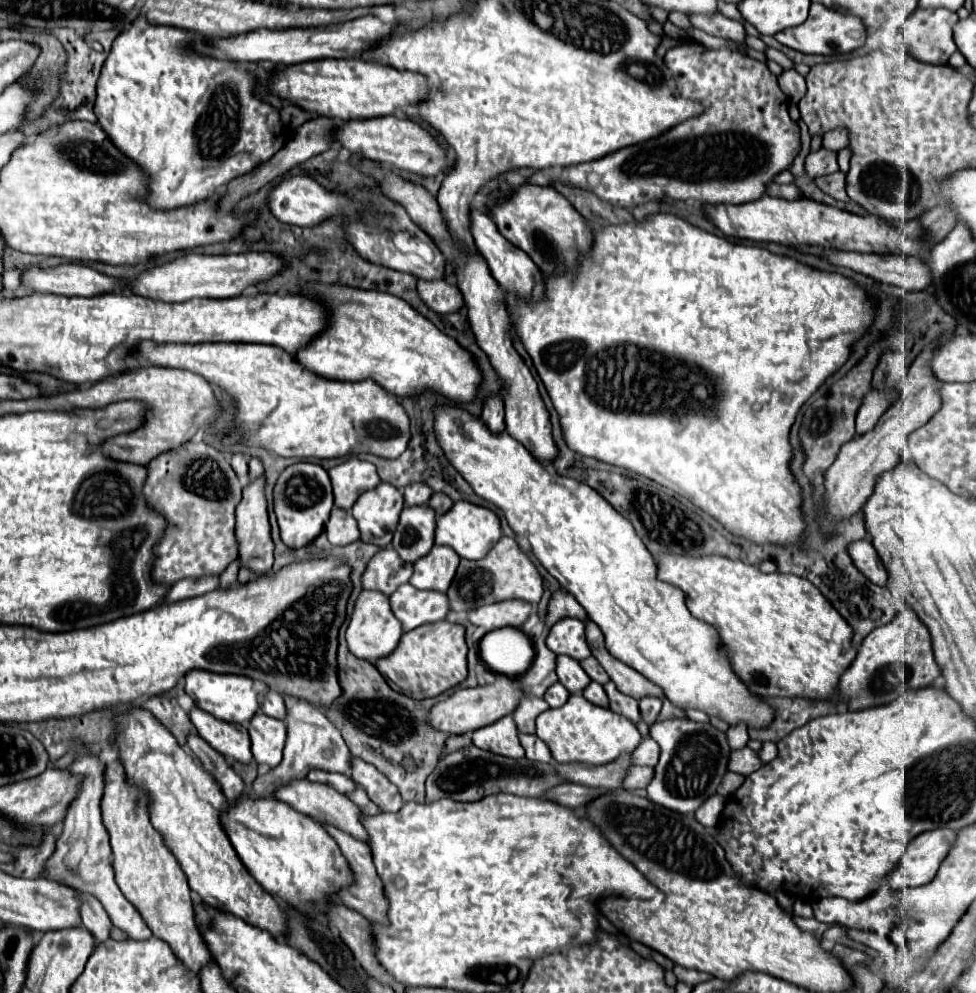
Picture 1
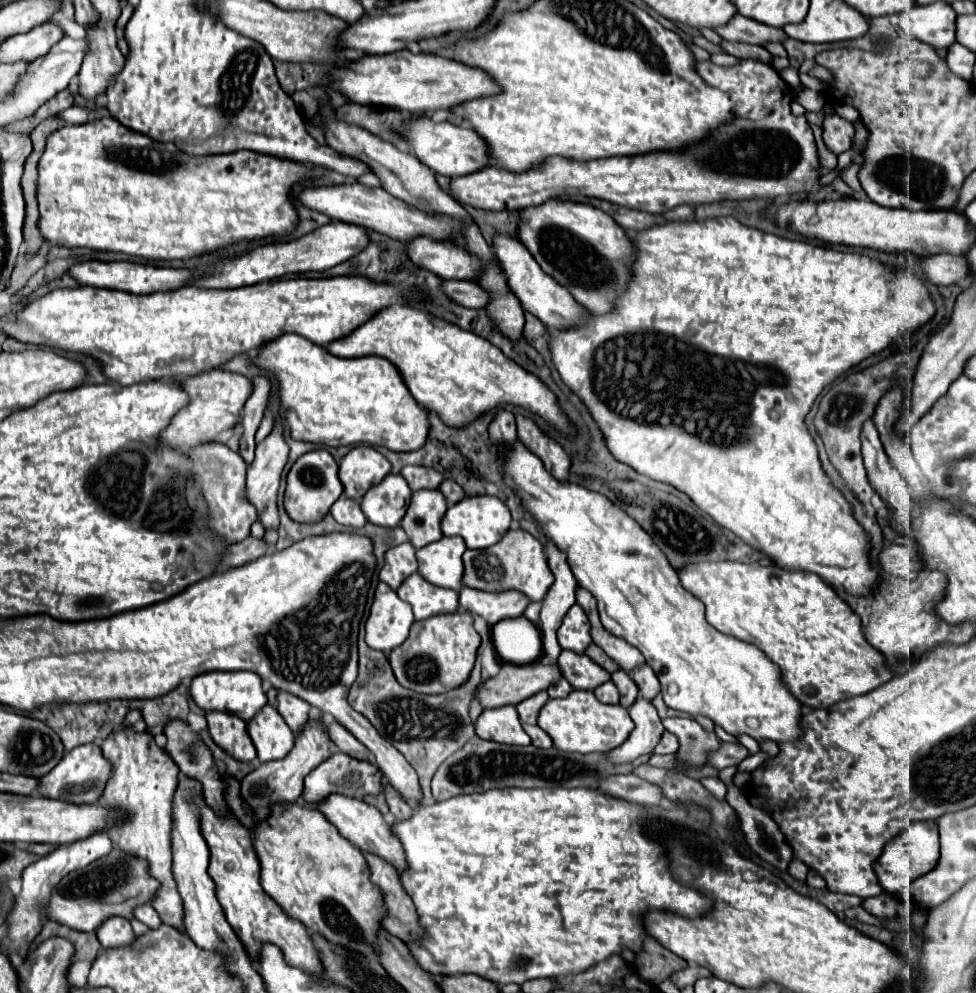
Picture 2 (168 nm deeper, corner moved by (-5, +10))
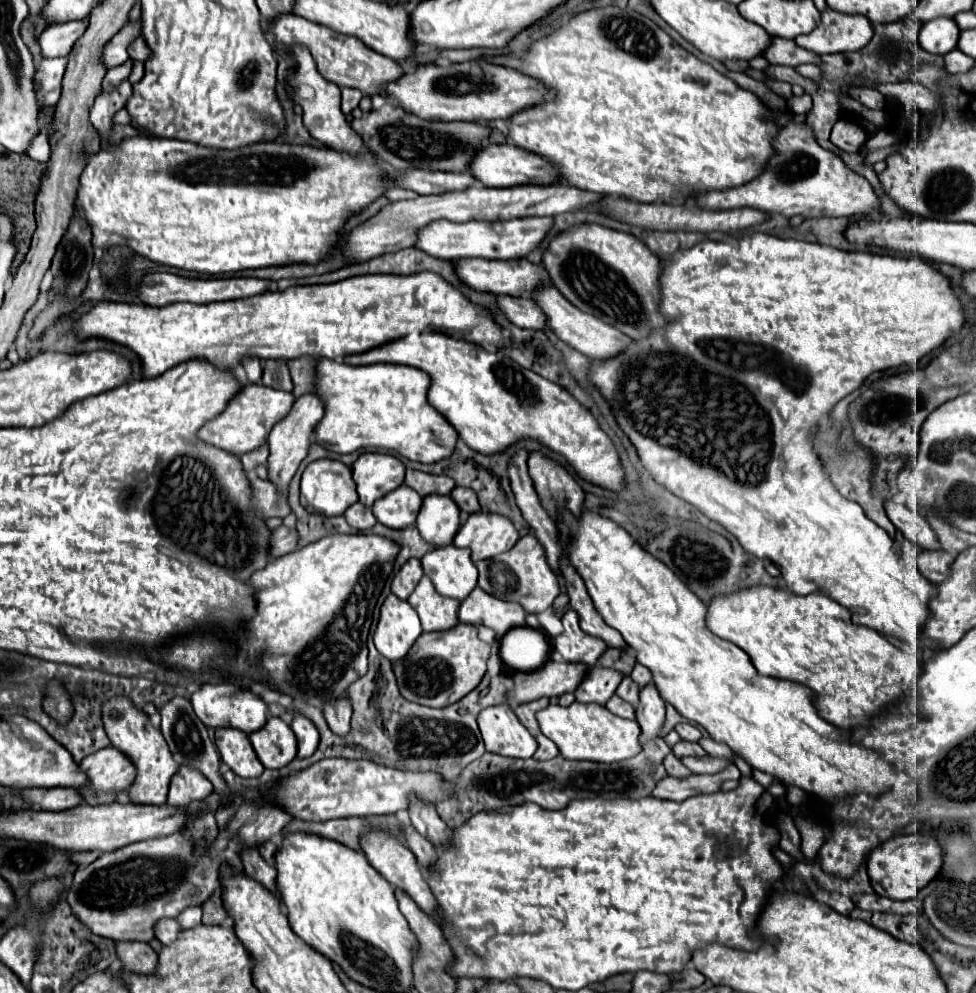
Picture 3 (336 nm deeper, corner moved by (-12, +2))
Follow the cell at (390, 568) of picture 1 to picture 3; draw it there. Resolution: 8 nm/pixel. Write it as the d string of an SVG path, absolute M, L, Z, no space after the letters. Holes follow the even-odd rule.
M417 558L407 560L401 570L395 574L393 582L391 582L391 592L403 600L409 598L409 594L413 592L413 588L417 586L417 582L421 580L423 570L421 570L421 562Z

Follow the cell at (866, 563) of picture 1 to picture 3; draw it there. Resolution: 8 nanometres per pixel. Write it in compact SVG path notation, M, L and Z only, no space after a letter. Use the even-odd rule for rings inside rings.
M924 550L918 556L917 565L921 574L933 584L947 579L953 556L944 550Z

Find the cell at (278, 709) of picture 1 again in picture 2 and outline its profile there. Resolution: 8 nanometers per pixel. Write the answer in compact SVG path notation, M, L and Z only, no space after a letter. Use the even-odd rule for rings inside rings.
M278 692L278 712L284 716L286 724L294 734L298 734L310 718L310 704L300 700L298 696L292 696L288 692Z

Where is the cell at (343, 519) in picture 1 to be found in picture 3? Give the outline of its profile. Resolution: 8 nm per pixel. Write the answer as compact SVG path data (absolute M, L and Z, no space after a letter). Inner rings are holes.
M355 502L353 506L347 508L345 520L347 520L347 524L349 524L351 528L355 528L355 530L359 530L359 532L365 532L365 530L369 530L369 528L373 528L373 526L377 524L373 512L371 512L367 506L363 506L361 502Z

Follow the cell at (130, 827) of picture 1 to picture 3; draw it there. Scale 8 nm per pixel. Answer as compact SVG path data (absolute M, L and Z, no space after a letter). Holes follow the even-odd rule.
M123 696L111 698L107 704L103 704L103 722L105 722L105 732L107 732L113 748L127 754L127 758L137 768L137 778L131 784L131 788L127 790L129 802L165 804L171 778L175 776L175 770L179 770L179 764L173 760L163 734L151 724L149 716L145 716L139 708L133 706L133 702L129 698L123 698Z

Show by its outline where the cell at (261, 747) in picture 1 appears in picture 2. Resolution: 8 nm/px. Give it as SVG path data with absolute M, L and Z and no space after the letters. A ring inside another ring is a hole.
M266 704L250 722L248 734L258 750L260 762L280 760L294 746L294 732L288 728L276 708Z

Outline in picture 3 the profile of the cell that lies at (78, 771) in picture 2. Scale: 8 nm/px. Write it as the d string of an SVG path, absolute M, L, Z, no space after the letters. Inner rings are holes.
M113 746L85 756L79 768L87 774L87 784L77 788L77 792L89 806L117 802L117 794L127 790L135 780L135 766Z

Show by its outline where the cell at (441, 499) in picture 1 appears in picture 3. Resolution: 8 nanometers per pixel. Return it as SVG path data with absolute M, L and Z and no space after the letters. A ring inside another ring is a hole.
M453 488L453 492L449 494L455 504L459 506L461 512L465 514L473 514L473 512L479 512L479 502L477 502L477 496L473 490L469 488Z

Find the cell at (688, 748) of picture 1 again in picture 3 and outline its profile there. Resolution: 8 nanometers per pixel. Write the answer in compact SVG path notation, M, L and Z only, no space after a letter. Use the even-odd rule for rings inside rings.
M677 724L677 726L675 726L675 732L677 732L683 740L689 740L689 742L697 742L697 740L701 738L701 732L699 732L695 726L691 726L691 724Z

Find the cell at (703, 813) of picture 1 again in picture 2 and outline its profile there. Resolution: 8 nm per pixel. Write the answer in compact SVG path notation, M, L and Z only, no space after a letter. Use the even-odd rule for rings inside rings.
M702 778L700 780L716 798L724 798L726 796L726 784L720 778Z

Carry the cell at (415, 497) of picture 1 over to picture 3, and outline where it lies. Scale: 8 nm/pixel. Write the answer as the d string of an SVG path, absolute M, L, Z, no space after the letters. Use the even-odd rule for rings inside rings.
M407 470L405 484L423 498L431 496L431 494L449 494L455 488L455 482L449 476L423 474L419 470Z

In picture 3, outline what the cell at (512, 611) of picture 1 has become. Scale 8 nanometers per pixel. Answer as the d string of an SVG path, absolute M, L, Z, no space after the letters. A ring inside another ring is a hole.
M479 586L461 602L459 608L459 622L489 626L491 630L495 630L497 638L501 638L515 626L525 626L525 616L527 612L521 604L503 602L483 592Z

